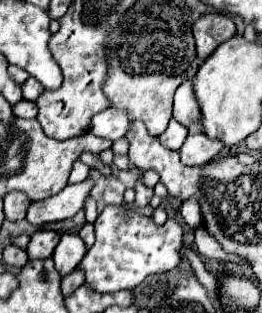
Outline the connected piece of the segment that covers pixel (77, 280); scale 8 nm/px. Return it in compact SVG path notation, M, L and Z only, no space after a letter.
M75 269L73 273L69 273L67 277L63 277L61 279L61 293L63 293L63 297L69 297L75 289L79 289L81 285L83 285L83 273L79 271L79 269Z

